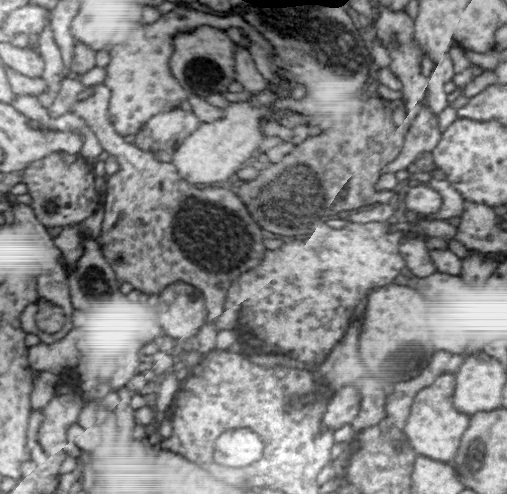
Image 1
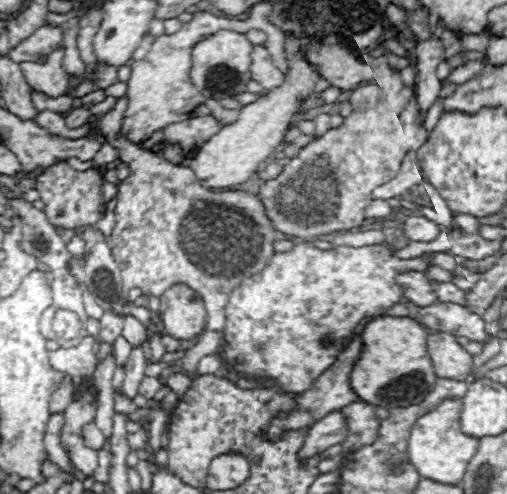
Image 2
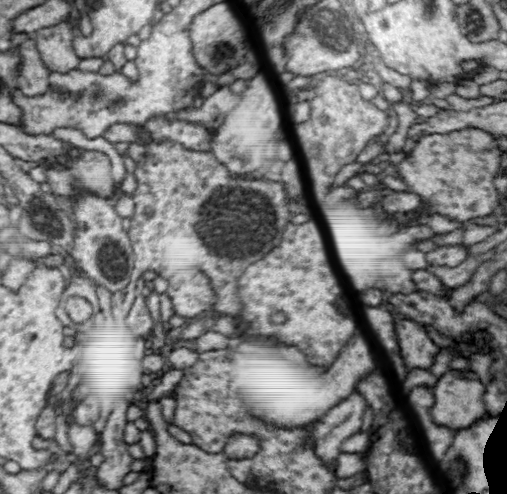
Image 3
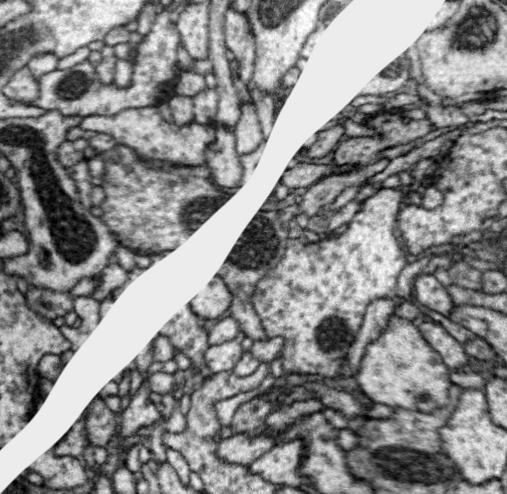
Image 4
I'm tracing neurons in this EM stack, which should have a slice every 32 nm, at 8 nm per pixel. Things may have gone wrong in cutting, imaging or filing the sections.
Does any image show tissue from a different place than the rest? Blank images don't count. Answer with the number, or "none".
none

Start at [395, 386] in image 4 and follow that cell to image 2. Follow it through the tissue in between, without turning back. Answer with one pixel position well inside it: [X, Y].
[394, 374]

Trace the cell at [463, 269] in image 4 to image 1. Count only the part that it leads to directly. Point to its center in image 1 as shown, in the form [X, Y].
[478, 230]

